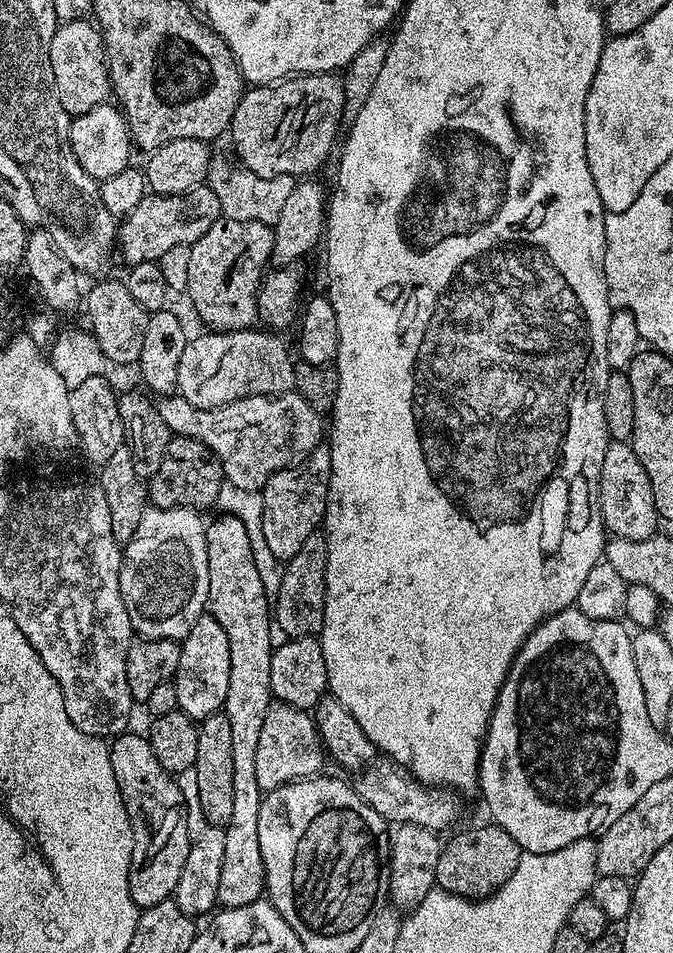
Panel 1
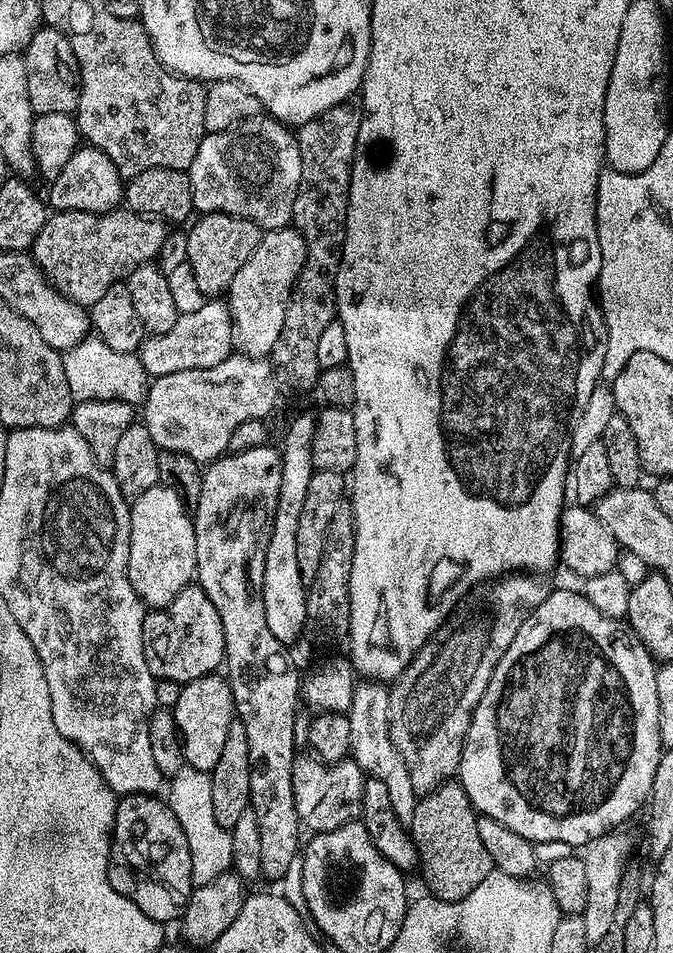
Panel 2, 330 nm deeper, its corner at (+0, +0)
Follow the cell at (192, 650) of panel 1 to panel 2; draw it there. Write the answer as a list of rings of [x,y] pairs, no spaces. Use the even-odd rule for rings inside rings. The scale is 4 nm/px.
[[[215,671],[200,678],[194,678],[181,687],[178,706],[174,706],[170,711],[180,731],[180,740],[184,743],[185,765],[211,774],[214,766],[218,766],[218,757],[221,756],[226,743],[230,722],[236,716],[234,694],[228,684],[227,675]]]

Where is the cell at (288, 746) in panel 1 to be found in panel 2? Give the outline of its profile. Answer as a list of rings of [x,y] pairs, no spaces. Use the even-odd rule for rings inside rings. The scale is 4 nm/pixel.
[[[297,755],[292,762],[292,797],[294,798],[294,810],[298,814],[298,818],[305,825],[308,824],[312,827],[312,830],[327,830],[329,828],[336,828],[340,824],[347,824],[353,818],[360,816],[360,799],[362,798],[362,794],[364,793],[364,781],[366,779],[366,774],[363,769],[356,765],[355,759],[347,758],[348,760],[340,760],[344,758],[336,758],[333,764],[323,764],[320,760],[315,760],[312,756],[300,756]]]

